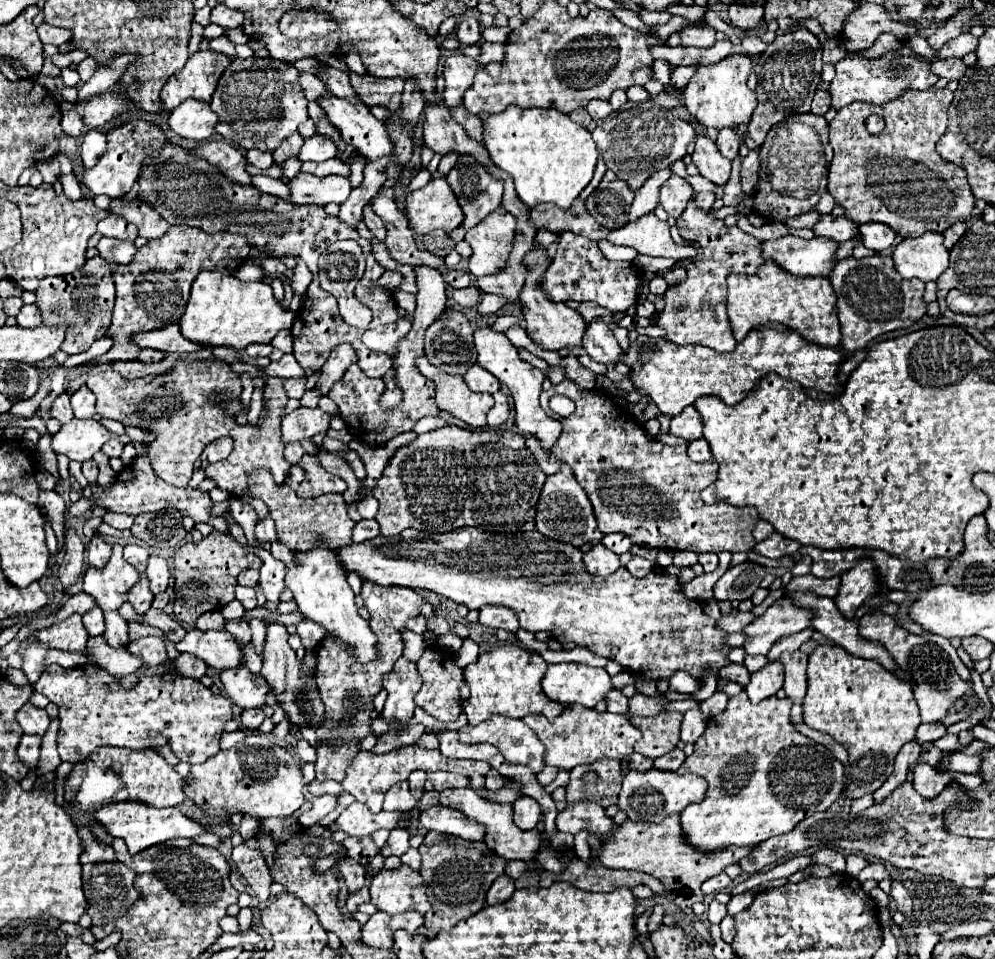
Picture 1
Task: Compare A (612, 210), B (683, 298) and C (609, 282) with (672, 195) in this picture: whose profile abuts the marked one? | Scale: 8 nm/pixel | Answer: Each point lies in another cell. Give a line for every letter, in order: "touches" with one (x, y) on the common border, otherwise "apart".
A: apart
B: touches (685, 208)
C: apart

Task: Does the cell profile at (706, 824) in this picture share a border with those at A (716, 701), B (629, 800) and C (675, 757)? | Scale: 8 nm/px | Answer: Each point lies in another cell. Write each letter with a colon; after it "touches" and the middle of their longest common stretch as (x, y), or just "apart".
A: touches (721, 711)
B: touches (705, 791)
C: touches (681, 764)

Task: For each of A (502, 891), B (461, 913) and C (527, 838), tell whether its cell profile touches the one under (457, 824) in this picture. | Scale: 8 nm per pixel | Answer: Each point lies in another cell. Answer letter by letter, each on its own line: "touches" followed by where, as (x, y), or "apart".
A: apart
B: touches (455, 835)
C: touches (466, 817)

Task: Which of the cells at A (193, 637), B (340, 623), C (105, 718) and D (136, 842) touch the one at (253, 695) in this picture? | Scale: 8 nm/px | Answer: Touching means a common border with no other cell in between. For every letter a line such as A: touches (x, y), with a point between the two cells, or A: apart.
A: touches (229, 668)
B: apart
C: touches (228, 697)
D: apart

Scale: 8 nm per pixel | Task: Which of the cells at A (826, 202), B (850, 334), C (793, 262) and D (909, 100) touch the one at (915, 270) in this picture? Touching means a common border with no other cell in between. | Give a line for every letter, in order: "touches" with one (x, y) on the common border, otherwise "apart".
A: apart
B: touches (901, 275)
C: apart
D: touches (923, 234)

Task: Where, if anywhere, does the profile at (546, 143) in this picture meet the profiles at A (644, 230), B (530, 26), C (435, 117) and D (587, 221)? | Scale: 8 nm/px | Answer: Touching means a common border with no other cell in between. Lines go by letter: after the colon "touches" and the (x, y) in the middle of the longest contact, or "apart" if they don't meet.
A: apart
B: touches (530, 107)
C: touches (488, 154)
D: touches (556, 205)

